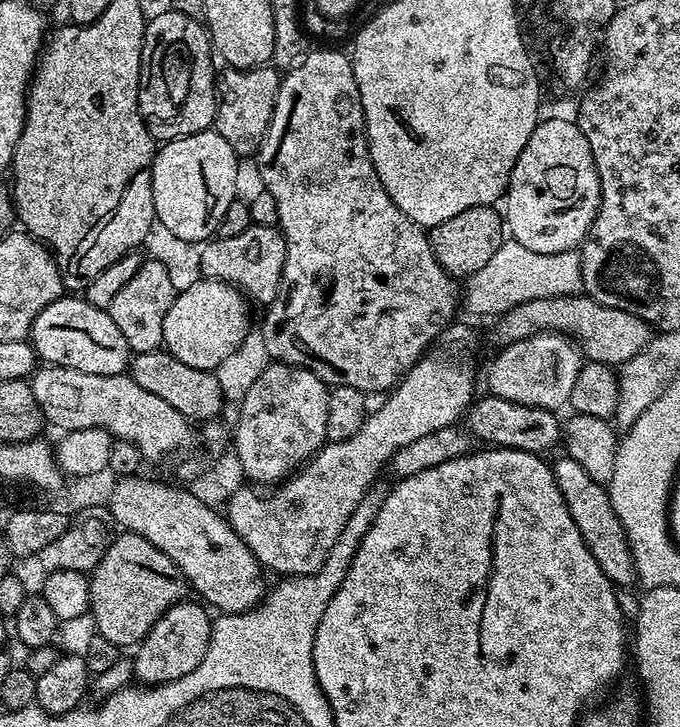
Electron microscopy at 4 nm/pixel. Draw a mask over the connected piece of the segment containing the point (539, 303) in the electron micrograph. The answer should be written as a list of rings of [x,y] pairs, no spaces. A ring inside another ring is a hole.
[[[586,294],[534,298],[504,312],[493,324],[496,325],[492,328],[492,336],[497,340],[497,345],[522,342],[543,332],[558,332],[575,341],[588,360],[613,366],[625,364],[630,358],[634,358],[634,354],[638,354],[638,350],[642,350],[654,335],[654,329],[642,322],[642,318],[626,314],[626,310],[602,306]]]

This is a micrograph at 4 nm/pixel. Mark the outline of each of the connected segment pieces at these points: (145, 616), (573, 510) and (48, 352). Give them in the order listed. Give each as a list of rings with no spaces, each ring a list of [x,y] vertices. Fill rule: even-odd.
[[[121,531],[113,540],[110,550],[106,550],[102,562],[98,562],[98,566],[90,574],[90,617],[96,623],[95,631],[102,638],[119,646],[136,646],[171,607],[185,599],[184,592],[186,593],[184,575],[170,557],[162,554],[158,546],[146,542],[146,538],[133,532]]]
[[[567,454],[561,455],[561,460],[552,464],[552,473],[554,482],[558,482],[558,490],[562,494],[564,505],[574,518],[574,526],[578,526],[590,554],[594,554],[598,566],[602,566],[608,581],[621,589],[628,588],[631,584],[635,585],[636,567],[632,561],[628,535],[624,532],[618,514],[614,512],[607,487],[594,482],[594,478],[590,478],[590,474],[586,474],[586,470],[582,470],[582,466],[578,466],[578,462]]]
[[[65,294],[50,302],[50,306],[34,318],[30,343],[45,365],[78,370],[82,374],[123,376],[129,371],[134,355],[107,308],[94,306],[80,294]]]

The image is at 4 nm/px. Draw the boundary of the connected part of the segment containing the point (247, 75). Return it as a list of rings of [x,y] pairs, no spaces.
[[[272,66],[258,68],[228,68],[219,81],[216,123],[214,130],[235,150],[237,157],[251,157],[257,151],[270,126],[274,102],[278,98],[281,73]]]

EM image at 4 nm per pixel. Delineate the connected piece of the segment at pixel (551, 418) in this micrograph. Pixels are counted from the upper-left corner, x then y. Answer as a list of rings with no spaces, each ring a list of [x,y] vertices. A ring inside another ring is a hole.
[[[484,394],[484,397],[473,399],[467,413],[467,431],[471,432],[477,441],[481,440],[481,445],[493,448],[513,448],[523,452],[535,452],[537,454],[547,453],[547,448],[552,448],[561,443],[562,440],[562,420],[553,409],[539,408],[538,406],[522,406],[518,402],[506,402],[506,398],[498,398],[491,394]]]

